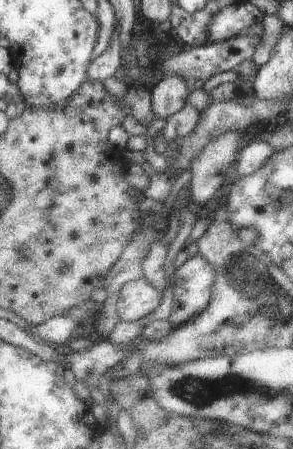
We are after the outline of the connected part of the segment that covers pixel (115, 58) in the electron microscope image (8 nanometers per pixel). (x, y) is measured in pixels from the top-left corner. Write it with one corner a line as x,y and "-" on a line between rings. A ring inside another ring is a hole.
115,17
115,21
108,46
101,54
95,55
86,71
88,77
95,81
104,82
108,77
112,77
122,63
121,19

